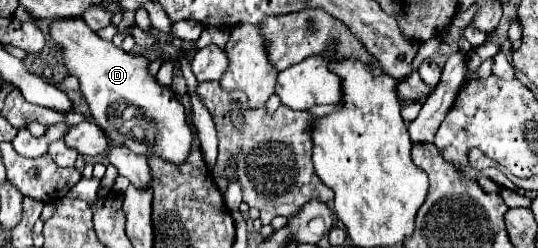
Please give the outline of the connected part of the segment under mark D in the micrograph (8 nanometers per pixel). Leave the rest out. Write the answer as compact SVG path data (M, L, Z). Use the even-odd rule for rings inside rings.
M82 18L52 22L50 36L62 46L68 72L78 78L96 126L102 128L110 140L136 154L154 152L174 164L186 160L192 144L186 112L174 98L174 92L158 86L156 78L146 72L148 58L126 54L112 42L102 40Z

